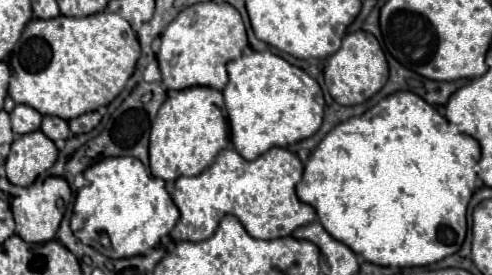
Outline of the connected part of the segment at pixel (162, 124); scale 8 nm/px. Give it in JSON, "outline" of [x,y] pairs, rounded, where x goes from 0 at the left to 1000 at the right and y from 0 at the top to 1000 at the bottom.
{"outline":[[[384,316],[343,353],[307,462],[303,498],[303,615],[307,636],[356,658],[372,636],[404,636],[421,615],[437,564],[465,527],[465,455],[457,433],[453,338],[429,316]]]}

